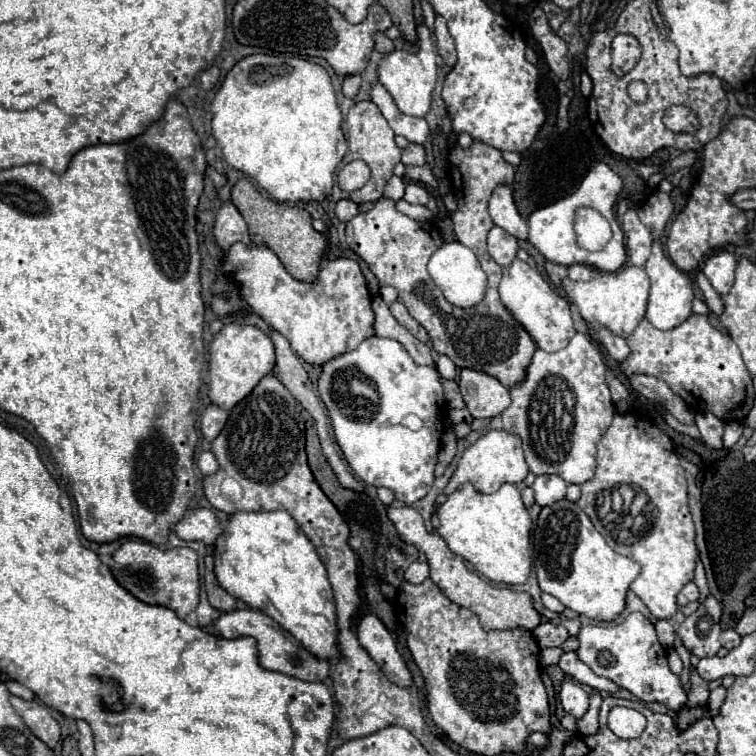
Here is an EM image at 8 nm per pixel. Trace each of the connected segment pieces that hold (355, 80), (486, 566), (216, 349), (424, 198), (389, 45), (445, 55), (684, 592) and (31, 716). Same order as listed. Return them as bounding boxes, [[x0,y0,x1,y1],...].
[[342,74,360,98],[438,484,532,584],[208,322,274,410],[404,182,428,204],[374,32,394,54],[436,18,456,66],[678,582,698,606],[10,696,60,748]]

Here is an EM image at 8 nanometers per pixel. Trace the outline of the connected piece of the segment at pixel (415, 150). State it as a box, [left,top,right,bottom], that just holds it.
[402,144,426,166]

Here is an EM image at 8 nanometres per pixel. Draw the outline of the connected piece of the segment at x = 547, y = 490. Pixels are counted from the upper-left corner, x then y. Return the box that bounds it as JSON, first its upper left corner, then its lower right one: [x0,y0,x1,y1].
[532,476,566,506]

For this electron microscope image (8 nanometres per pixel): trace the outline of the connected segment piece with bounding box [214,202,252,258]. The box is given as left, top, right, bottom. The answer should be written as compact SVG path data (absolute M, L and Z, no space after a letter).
M224 202L222 208L218 210L216 224L214 224L214 238L222 250L222 258L228 256L230 246L236 242L252 246L248 236L248 226L232 202Z

